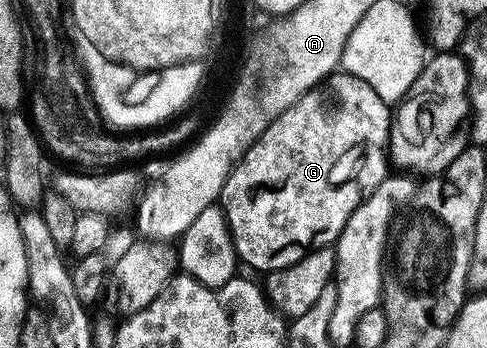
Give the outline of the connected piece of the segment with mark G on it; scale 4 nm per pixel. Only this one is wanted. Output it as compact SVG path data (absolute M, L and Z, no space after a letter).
M346 72L331 73L320 84L305 92L297 100L297 104L288 106L285 112L281 112L281 116L277 116L277 120L273 120L273 124L269 124L261 132L257 141L235 163L235 167L231 169L231 174L223 185L221 209L224 217L227 218L227 227L231 230L231 239L235 245L238 261L242 265L244 262L245 265L252 266L255 270L263 270L262 272L284 270L286 266L297 264L297 260L301 260L310 250L320 250L323 246L331 246L338 242L339 234L345 228L349 216L353 216L353 212L363 201L365 195L373 193L383 183L383 179L388 177L392 117L392 107L383 102L381 96L377 96L377 92L373 92L373 88L369 88L369 84L365 84L365 80Z

